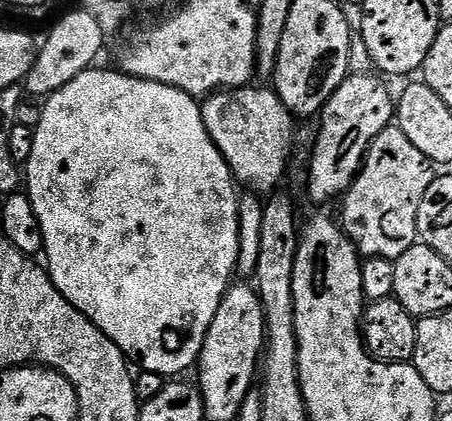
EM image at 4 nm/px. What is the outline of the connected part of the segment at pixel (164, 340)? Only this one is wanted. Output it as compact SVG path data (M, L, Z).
M98 68L85 69L83 73L76 75L76 79L72 79L72 83L60 87L60 91L45 98L43 105L46 106L38 117L38 125L33 126L32 155L28 155L24 166L24 192L32 203L32 211L36 211L40 219L42 248L47 261L45 264L60 295L64 295L64 299L68 299L68 303L72 303L72 307L76 307L76 311L84 314L95 327L104 331L104 335L108 335L108 339L112 339L112 343L116 343L116 347L120 347L120 351L139 370L159 373L163 379L170 379L175 375L185 374L182 372L197 362L198 356L202 354L204 339L208 335L208 327L212 327L212 319L216 319L222 296L232 284L240 251L240 193L237 193L239 190L236 188L234 174L230 172L224 155L220 155L216 143L212 143L208 135L208 127L204 127L202 107L195 98L164 83L156 83L143 77L130 77L113 68Z

